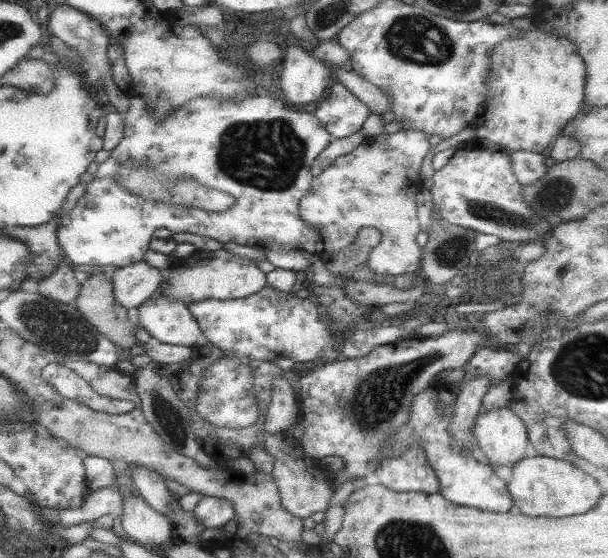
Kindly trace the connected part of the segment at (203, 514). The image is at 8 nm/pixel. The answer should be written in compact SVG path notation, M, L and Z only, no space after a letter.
M202 496L191 511L203 529L219 528L232 522L234 510L228 500Z

